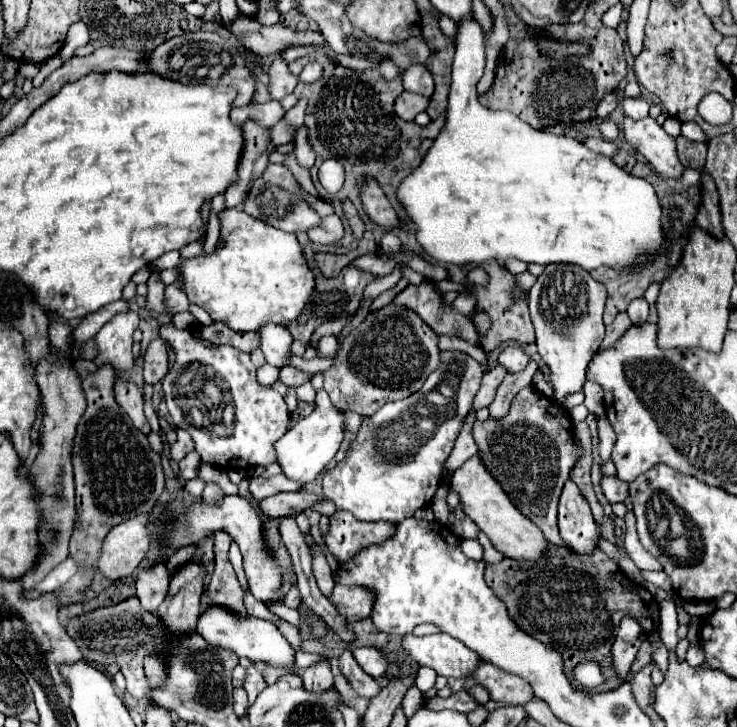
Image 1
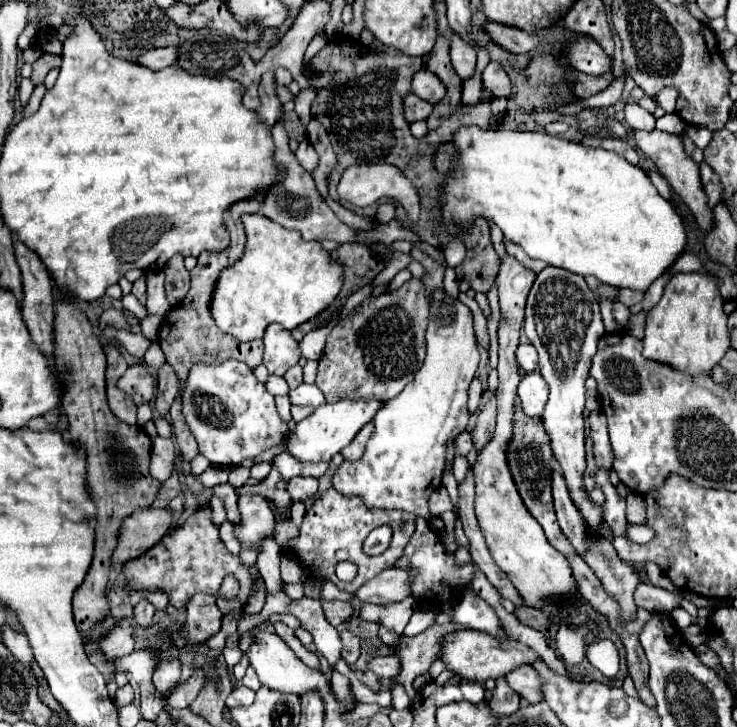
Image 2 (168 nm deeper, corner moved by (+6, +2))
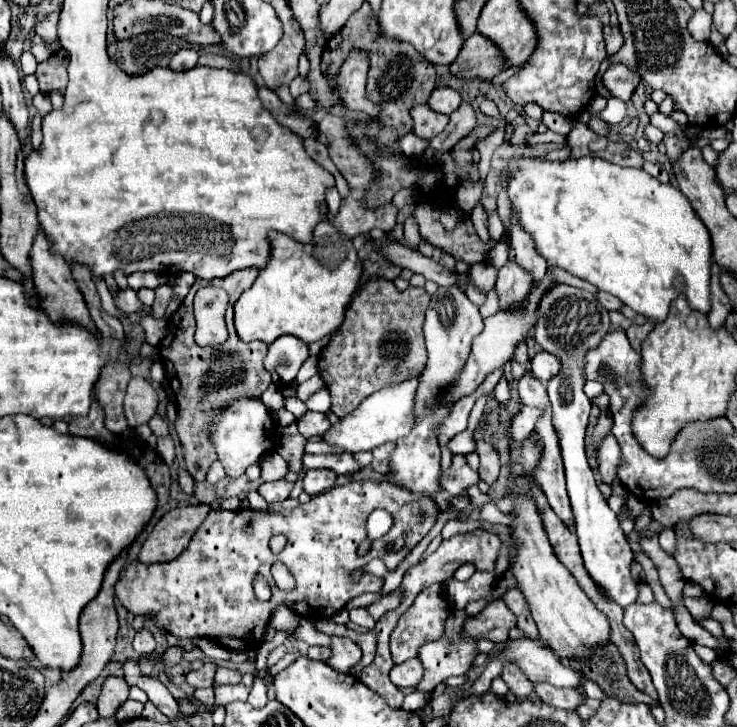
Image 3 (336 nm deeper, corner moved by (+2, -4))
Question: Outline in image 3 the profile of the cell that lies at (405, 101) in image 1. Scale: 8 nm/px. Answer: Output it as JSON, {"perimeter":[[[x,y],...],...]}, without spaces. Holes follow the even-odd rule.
{"perimeter":[[[418,104],[412,108],[412,120],[414,120],[414,134],[420,138],[430,140],[436,136],[436,132],[444,130],[444,124],[448,124],[448,116],[434,112],[426,104]]]}

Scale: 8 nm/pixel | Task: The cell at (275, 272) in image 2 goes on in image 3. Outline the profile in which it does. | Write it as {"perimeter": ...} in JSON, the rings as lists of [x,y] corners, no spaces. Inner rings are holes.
{"perimeter":[[[320,222],[310,242],[292,240],[276,230],[268,232],[268,242],[270,258],[264,270],[234,304],[234,326],[240,340],[272,344],[278,336],[292,334],[304,342],[316,342],[336,330],[362,274],[352,238],[338,232],[330,222]]]}

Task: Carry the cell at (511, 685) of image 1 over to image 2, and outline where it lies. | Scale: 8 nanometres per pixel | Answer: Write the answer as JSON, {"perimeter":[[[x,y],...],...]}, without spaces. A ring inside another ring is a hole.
{"perimeter":[[[520,666],[512,672],[508,672],[506,680],[530,704],[536,704],[536,702],[544,700],[544,692],[542,692],[544,682],[540,680],[540,676],[536,674],[536,670],[532,666]]]}

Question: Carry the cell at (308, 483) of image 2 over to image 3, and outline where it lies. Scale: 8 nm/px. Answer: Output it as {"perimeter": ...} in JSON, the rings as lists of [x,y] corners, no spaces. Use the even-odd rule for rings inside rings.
{"perimeter":[[[314,470],[314,472],[306,472],[304,478],[302,478],[302,486],[304,486],[304,492],[310,494],[310,496],[316,496],[320,492],[326,492],[334,486],[334,480],[336,480],[336,474],[334,472],[328,472],[328,470]]]}

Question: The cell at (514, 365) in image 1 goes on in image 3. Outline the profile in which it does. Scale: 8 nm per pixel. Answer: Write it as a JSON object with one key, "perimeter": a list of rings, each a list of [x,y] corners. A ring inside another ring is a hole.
{"perimeter":[[[538,352],[538,354],[532,358],[532,374],[534,374],[538,380],[542,380],[542,382],[550,380],[550,378],[556,374],[556,370],[560,370],[560,364],[558,364],[556,356],[552,356],[552,354],[548,354],[548,352]]]}

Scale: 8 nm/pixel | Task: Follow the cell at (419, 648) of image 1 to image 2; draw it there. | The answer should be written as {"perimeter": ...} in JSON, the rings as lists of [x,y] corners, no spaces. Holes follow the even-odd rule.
{"perimeter":[[[462,630],[462,632],[454,632],[444,638],[442,660],[448,670],[453,671],[463,680],[482,684],[488,678],[496,680],[496,678],[508,674],[508,670],[514,670],[520,664],[532,664],[532,662],[540,660],[540,656],[532,648],[528,648],[516,640],[508,638],[508,640],[500,642],[500,638],[492,638],[492,634],[480,634],[476,630]]]}

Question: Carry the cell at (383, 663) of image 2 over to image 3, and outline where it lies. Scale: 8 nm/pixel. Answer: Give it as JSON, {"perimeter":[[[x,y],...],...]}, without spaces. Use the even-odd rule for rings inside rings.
{"perimeter":[[[412,658],[408,662],[402,662],[402,664],[396,664],[390,672],[390,680],[398,686],[398,688],[414,688],[420,678],[422,678],[424,670],[422,670],[422,664],[418,658]]]}

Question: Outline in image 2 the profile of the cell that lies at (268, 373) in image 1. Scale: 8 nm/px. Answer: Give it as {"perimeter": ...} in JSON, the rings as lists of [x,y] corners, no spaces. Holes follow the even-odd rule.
{"perimeter":[[[270,376],[268,382],[266,382],[266,388],[274,394],[274,396],[286,396],[288,394],[288,384],[282,376]]]}

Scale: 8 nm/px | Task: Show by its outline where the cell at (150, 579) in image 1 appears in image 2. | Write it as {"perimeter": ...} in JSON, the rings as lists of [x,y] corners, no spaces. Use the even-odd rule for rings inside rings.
{"perimeter":[[[140,600],[134,608],[134,622],[140,628],[148,628],[152,624],[152,616],[154,616],[154,606],[148,600]]]}

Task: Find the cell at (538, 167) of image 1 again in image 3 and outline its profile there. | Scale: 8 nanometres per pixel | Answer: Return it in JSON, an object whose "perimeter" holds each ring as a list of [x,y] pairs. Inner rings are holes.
{"perimeter":[[[584,156],[584,158],[568,158],[568,160],[554,160],[548,162],[544,158],[510,158],[508,166],[504,168],[502,176],[502,186],[508,194],[510,200],[510,208],[512,208],[512,216],[516,216],[518,224],[524,228],[524,232],[528,232],[534,240],[536,252],[548,262],[548,264],[556,264],[560,268],[564,268],[566,272],[588,280],[590,284],[594,284],[598,290],[602,292],[610,292],[616,298],[620,298],[626,306],[630,306],[632,310],[636,310],[638,314],[650,316],[656,322],[662,322],[668,314],[668,306],[674,298],[678,296],[686,296],[690,302],[692,310],[700,310],[700,312],[708,312],[710,310],[710,258],[712,258],[712,244],[710,244],[710,234],[706,230],[706,226],[702,224],[702,220],[694,214],[690,202],[682,196],[682,192],[670,184],[662,184],[660,180],[652,178],[650,174],[646,174],[644,170],[638,168],[626,168],[626,166],[618,166],[612,164],[604,158],[592,158],[592,156]]]}

